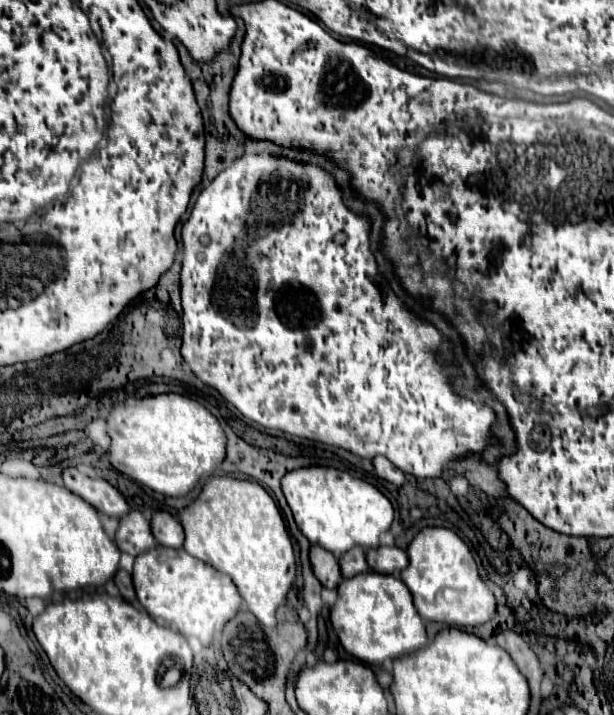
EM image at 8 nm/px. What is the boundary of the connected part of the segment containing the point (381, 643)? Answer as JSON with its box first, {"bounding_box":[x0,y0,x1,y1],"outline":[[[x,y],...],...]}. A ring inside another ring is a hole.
{"bounding_box":[331,574,427,664],"outline":[[[357,574],[355,578],[343,578],[337,586],[337,600],[331,606],[331,626],[341,642],[341,646],[355,658],[359,658],[365,664],[383,664],[383,660],[393,660],[403,654],[411,654],[427,644],[425,626],[421,616],[417,614],[413,606],[411,592],[407,586],[393,574]]]}

